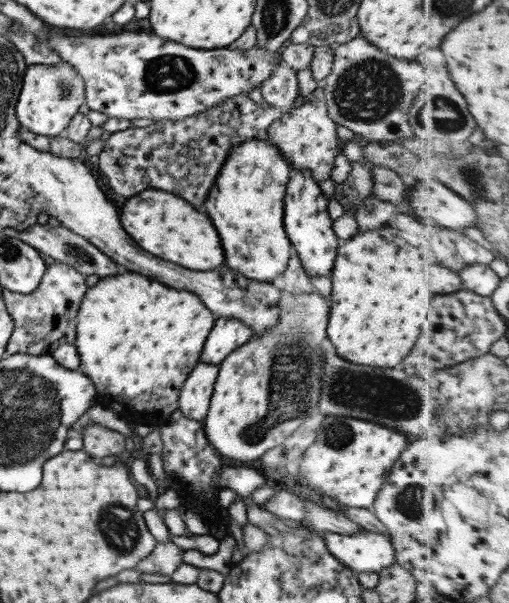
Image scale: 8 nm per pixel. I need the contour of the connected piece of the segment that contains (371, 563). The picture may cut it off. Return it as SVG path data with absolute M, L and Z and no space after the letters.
M361 529L352 535L340 535L324 531L322 536L327 550L339 561L339 564L343 564L356 574L359 572L375 572L378 574L383 568L395 564L388 533L376 533Z

